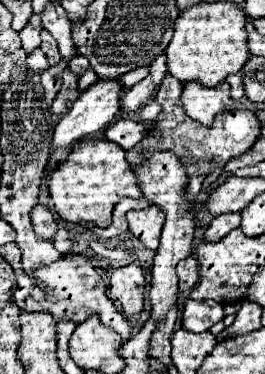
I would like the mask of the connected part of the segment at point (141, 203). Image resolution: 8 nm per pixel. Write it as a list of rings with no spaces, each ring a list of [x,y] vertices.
[[[124,198],[122,202],[116,204],[114,208],[114,220],[112,224],[106,228],[106,230],[100,230],[100,228],[94,228],[92,232],[100,238],[112,238],[116,234],[122,234],[128,230],[128,222],[126,222],[126,212],[128,210],[138,210],[138,208],[146,208],[150,206],[152,202],[150,200],[144,200],[144,198],[138,198],[138,200],[130,200],[130,198]]]

